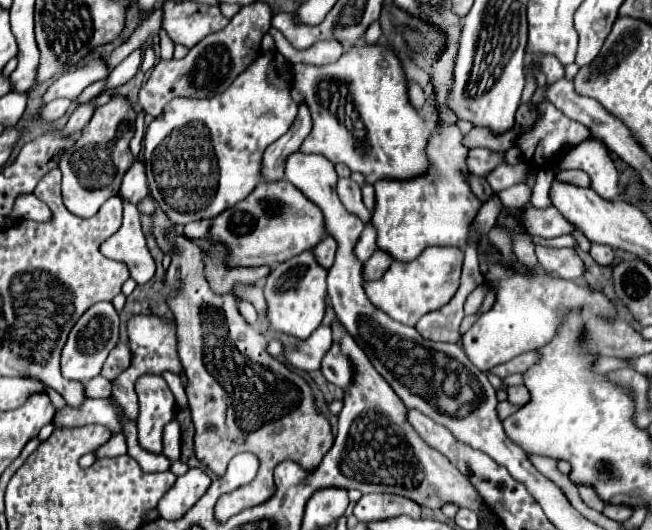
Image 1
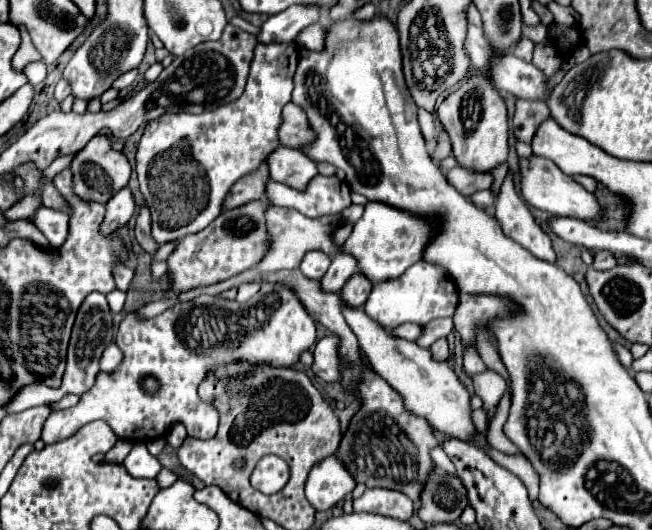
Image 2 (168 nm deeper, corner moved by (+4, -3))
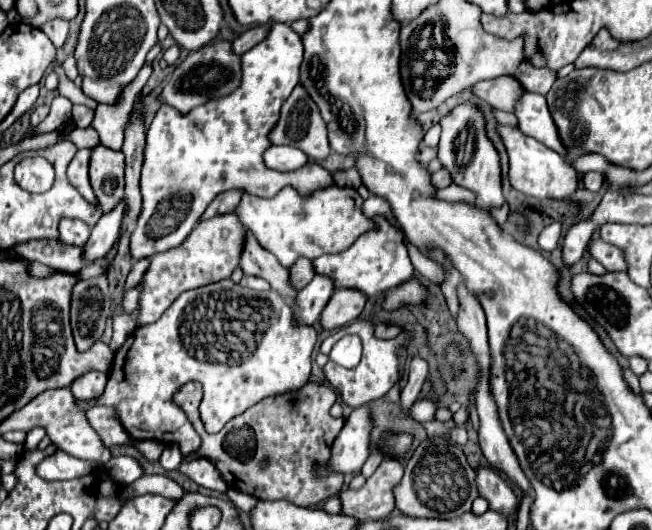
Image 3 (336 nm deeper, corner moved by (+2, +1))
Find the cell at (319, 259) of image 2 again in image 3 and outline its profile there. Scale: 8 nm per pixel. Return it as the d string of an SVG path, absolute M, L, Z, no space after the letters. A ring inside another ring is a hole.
M296 260L296 264L290 268L290 278L292 278L292 284L296 288L304 288L312 278L316 276L316 272L312 272L312 260Z

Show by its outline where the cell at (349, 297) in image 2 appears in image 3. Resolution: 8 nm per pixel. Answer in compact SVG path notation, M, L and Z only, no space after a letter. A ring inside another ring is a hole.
M338 288L332 294L326 308L322 310L322 316L320 316L322 326L328 330L334 330L334 328L340 328L340 326L356 320L360 316L360 312L364 310L366 300L368 298L360 296L360 292Z

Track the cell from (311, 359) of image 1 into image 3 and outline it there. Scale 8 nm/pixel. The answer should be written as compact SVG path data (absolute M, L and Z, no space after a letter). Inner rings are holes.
M356 320L352 322L350 326L342 326L340 330L336 330L334 334L330 334L322 346L320 346L320 352L322 354L330 354L332 346L346 334L358 334L360 340L362 340L362 346L364 346L364 352L362 352L362 360L356 368L350 368L346 370L344 366L338 366L334 362L328 362L324 366L324 376L326 380L330 382L330 386L340 394L342 402L352 406L352 408L360 408L376 398L382 398L398 380L400 380L400 370L398 370L398 350L400 348L408 348L408 344L412 342L412 332L402 332L398 338L394 340L380 340L374 336L374 326L372 322L366 322L366 320Z

